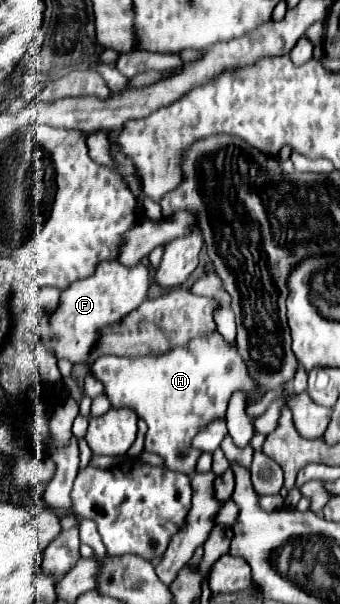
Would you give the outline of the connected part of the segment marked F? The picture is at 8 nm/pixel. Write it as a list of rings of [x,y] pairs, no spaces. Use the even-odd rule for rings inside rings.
[[[103,261],[91,277],[75,281],[61,293],[55,311],[47,319],[51,329],[51,341],[45,341],[47,349],[57,359],[69,359],[73,363],[83,361],[91,347],[95,345],[95,341],[99,339],[97,331],[115,321],[121,321],[127,313],[137,309],[145,299],[147,287],[149,287],[147,267],[143,265],[123,267],[119,265],[119,261]]]

